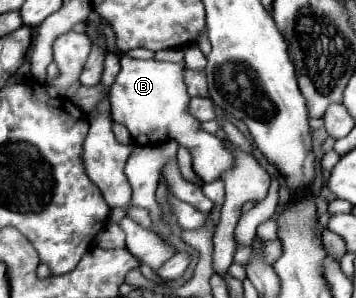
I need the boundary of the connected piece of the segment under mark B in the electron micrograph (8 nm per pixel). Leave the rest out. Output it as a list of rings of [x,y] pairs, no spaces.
[[[121,56],[121,72],[111,88],[111,116],[115,122],[127,126],[133,140],[141,146],[159,146],[167,140],[189,148],[193,156],[193,170],[203,182],[213,182],[219,174],[233,164],[223,142],[209,132],[199,130],[199,122],[187,112],[189,94],[183,82],[183,64],[159,60],[133,60]]]

